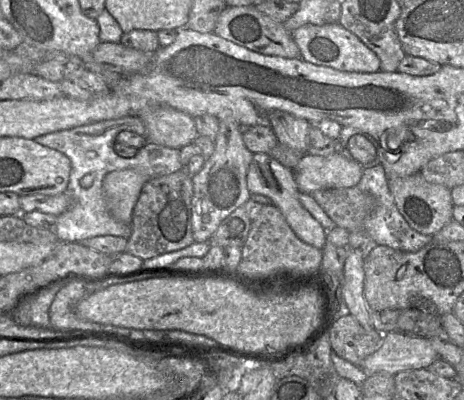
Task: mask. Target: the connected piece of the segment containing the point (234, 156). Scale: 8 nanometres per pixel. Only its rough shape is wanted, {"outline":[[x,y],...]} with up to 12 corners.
{"outline":[[219,121],[213,154],[191,176],[194,243],[250,199],[253,153]]}

